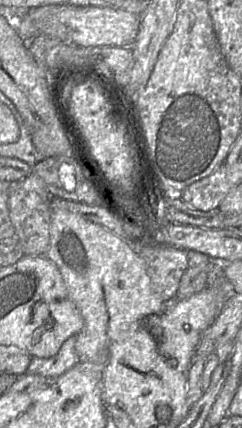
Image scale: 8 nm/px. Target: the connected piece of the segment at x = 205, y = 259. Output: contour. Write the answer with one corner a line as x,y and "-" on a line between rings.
188,251
188,266
181,277
176,299
187,299
208,286
211,261
210,257
201,252

